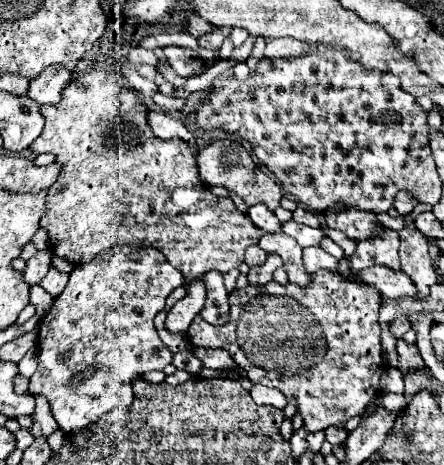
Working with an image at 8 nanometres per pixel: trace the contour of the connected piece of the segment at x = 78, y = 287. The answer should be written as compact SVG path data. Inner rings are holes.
M116 245L96 255L96 259L92 259L90 263L76 265L76 269L70 273L66 289L56 297L52 309L40 319L40 365L38 371L30 377L30 393L40 393L48 397L52 415L56 417L64 433L84 429L88 423L94 423L96 419L100 419L100 415L104 415L110 409L130 407L134 401L132 379L152 369L164 369L168 363L172 363L172 351L158 337L152 315L164 309L166 297L180 285L184 285L184 277L180 275L180 271L176 271L166 261L166 257L154 247ZM90 365L98 365L96 373L80 385L72 385L72 377L78 371L88 369Z

